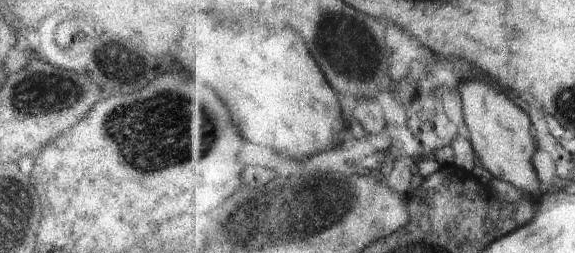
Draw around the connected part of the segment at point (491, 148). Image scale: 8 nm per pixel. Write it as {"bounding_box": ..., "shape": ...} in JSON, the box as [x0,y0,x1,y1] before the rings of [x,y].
{"bounding_box":[460,82,545,198],"shape":[[[465,82],[461,86],[460,90],[462,94],[462,100],[464,103],[464,115],[466,125],[470,131],[470,141],[474,144],[477,154],[482,161],[484,167],[490,171],[493,176],[510,182],[513,186],[525,190],[525,193],[531,194],[531,198],[535,198],[533,194],[541,188],[545,188],[541,182],[540,174],[537,174],[537,169],[535,168],[535,162],[533,158],[536,156],[538,151],[536,136],[533,136],[531,128],[531,118],[529,114],[517,106],[507,94],[501,94],[501,92],[495,92],[491,86],[487,86],[485,82]]]}

